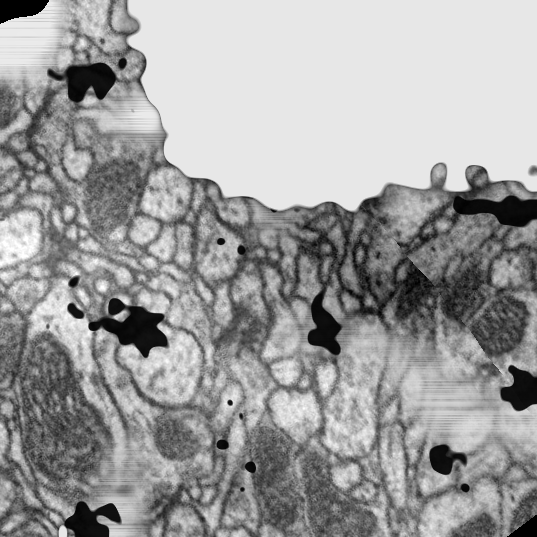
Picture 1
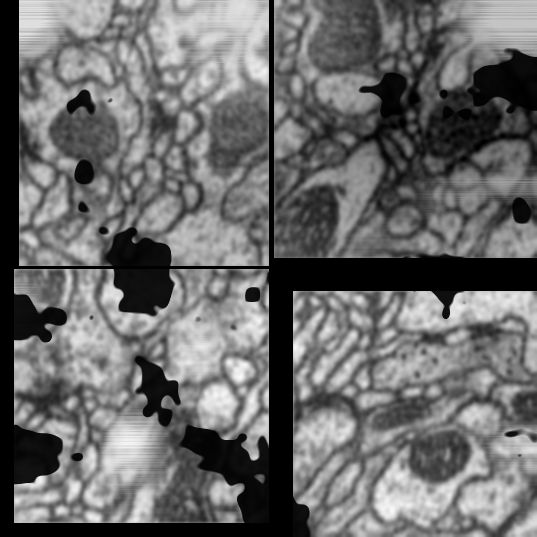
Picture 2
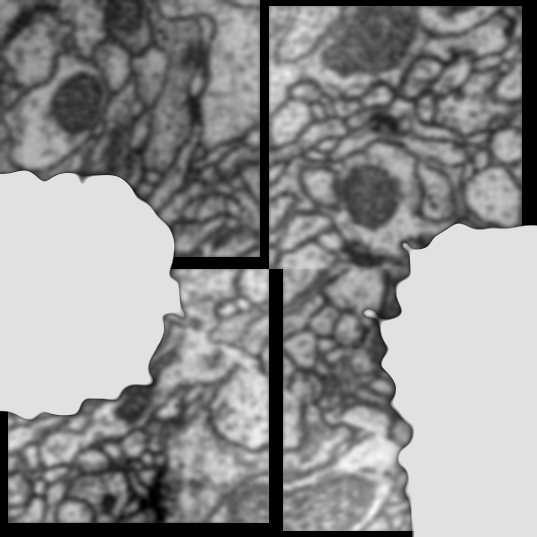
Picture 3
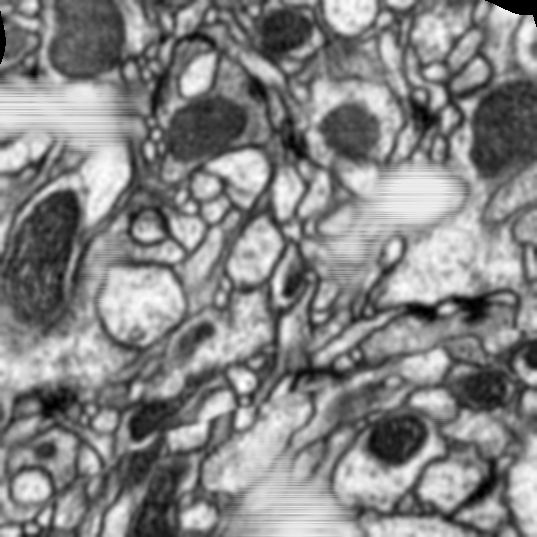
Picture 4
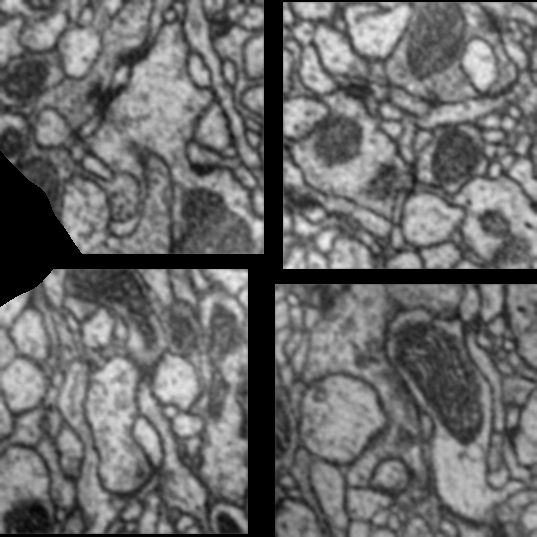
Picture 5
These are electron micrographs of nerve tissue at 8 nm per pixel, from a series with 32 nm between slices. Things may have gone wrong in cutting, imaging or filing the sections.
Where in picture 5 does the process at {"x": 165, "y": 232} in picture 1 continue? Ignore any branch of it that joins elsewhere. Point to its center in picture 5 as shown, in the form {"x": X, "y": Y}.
{"x": 358, "y": 533}

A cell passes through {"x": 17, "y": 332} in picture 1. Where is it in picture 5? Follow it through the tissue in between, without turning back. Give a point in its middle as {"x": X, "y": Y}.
{"x": 517, "y": 389}

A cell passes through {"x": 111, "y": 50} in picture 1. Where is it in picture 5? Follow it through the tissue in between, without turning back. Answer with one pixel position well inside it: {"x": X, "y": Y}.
{"x": 502, "y": 224}

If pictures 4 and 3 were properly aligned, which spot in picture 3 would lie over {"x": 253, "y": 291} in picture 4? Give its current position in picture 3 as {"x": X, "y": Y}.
{"x": 233, "y": 276}

